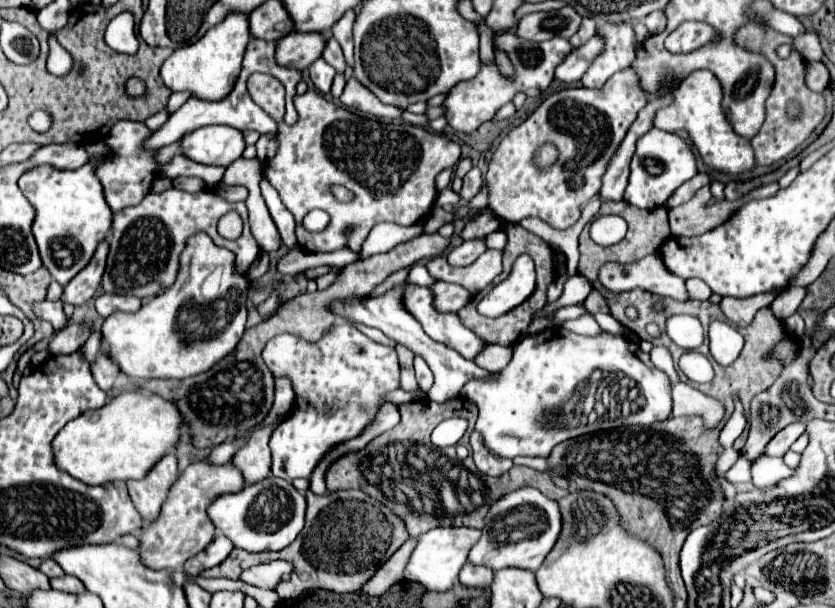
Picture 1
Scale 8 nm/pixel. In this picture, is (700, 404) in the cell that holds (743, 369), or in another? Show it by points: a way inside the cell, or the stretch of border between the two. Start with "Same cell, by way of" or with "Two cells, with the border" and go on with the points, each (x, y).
Two cells, with the border (691, 383), (701, 393), (722, 402), (726, 408), (727, 416)

